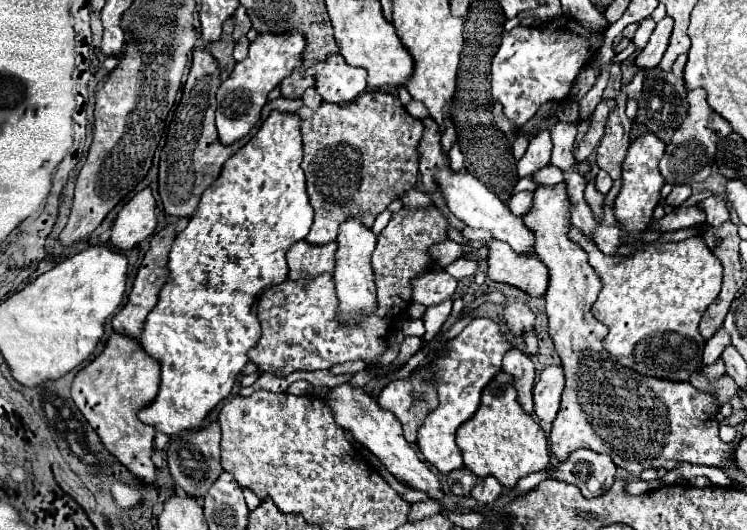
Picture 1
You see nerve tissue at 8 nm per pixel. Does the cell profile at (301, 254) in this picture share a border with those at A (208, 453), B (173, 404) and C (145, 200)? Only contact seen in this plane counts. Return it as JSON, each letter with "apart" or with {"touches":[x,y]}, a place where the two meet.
{"A":"apart","B":{"touches":[286,254]},"C":"apart"}

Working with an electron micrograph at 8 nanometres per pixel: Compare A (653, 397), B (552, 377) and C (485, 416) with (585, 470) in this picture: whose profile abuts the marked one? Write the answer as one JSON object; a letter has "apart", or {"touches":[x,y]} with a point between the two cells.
{"A":{"touches":[592,451]},"B":"apart","C":{"touches":[527,475]}}

